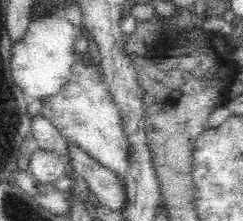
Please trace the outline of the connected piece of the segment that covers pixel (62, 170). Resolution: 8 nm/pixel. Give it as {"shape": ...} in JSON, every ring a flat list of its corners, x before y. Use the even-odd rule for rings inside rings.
{"shape":[[39,149,32,154,29,172,42,185,54,184,67,172,67,163,56,152]]}

